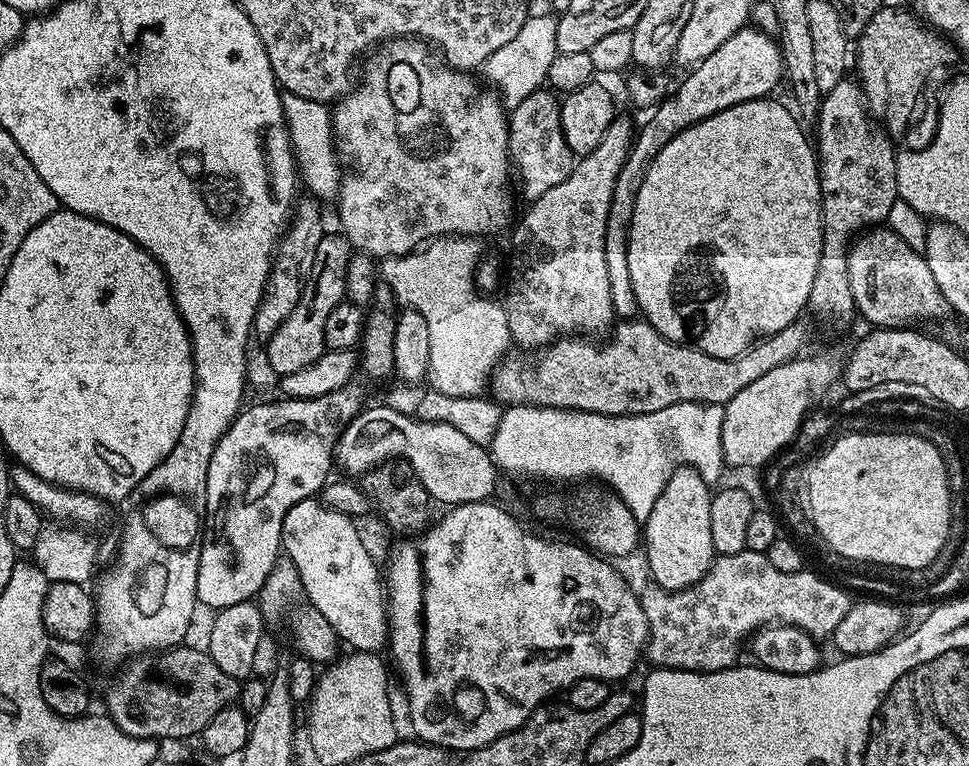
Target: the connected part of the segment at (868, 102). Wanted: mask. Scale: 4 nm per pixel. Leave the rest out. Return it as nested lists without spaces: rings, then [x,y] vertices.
[[[881,6],[874,18],[866,22],[866,30],[862,30],[854,44],[854,76],[864,92],[864,103],[872,119],[892,134],[907,130],[916,99],[928,75],[940,64],[937,37],[911,11],[908,12]]]

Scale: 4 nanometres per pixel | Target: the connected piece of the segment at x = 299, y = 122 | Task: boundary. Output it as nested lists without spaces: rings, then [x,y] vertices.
[[[284,92],[281,95],[282,110],[286,118],[288,136],[292,140],[292,152],[296,156],[299,179],[309,188],[311,195],[321,202],[335,201],[342,179],[342,165],[334,151],[332,138],[332,113],[329,105],[319,104],[310,98],[298,98],[298,94]]]

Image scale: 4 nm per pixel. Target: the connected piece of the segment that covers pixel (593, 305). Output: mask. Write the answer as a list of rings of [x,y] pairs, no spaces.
[[[624,114],[617,115],[615,120],[610,122],[610,130],[606,130],[606,134],[602,137],[602,142],[598,142],[598,146],[594,150],[590,150],[590,154],[579,157],[572,165],[572,172],[562,182],[558,182],[558,186],[550,186],[550,190],[546,190],[546,194],[542,194],[537,200],[531,201],[527,205],[528,209],[524,212],[524,217],[520,221],[515,221],[512,232],[512,269],[507,269],[506,284],[508,280],[508,289],[504,292],[504,300],[502,307],[506,314],[506,322],[510,326],[510,334],[512,335],[512,344],[517,348],[533,348],[539,350],[553,344],[555,340],[559,340],[566,336],[575,336],[577,334],[596,334],[592,332],[607,333],[610,325],[613,323],[616,315],[615,308],[611,302],[610,279],[606,266],[606,250],[604,249],[604,235],[606,234],[607,215],[610,214],[611,195],[614,194],[615,179],[618,178],[619,171],[622,170],[623,164],[628,158],[628,151],[632,147],[634,139],[634,124],[624,117]]]

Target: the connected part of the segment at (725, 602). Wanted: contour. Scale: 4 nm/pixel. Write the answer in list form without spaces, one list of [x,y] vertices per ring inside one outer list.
[[[747,550],[729,556],[716,556],[707,574],[689,588],[668,592],[657,586],[649,587],[639,593],[640,605],[648,623],[646,660],[649,660],[649,665],[658,668],[681,668],[691,672],[717,672],[733,667],[737,663],[740,643],[743,640],[745,643],[756,629],[777,622],[801,628],[817,638],[831,637],[838,628],[838,622],[846,618],[846,610],[850,610],[854,603],[853,597],[848,597],[838,585],[815,576],[811,570],[782,574],[782,570],[774,570],[765,553]]]

